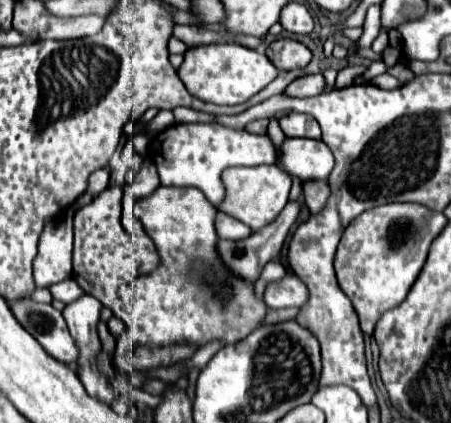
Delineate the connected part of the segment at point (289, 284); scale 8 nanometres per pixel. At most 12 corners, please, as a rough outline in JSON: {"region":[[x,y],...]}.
{"region":[[295,275],[271,283],[265,303],[271,309],[303,307],[309,291]]}

